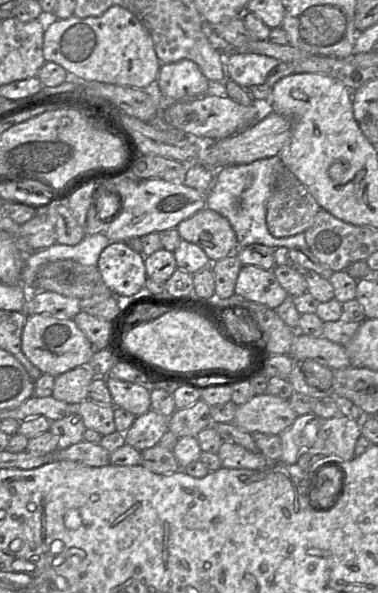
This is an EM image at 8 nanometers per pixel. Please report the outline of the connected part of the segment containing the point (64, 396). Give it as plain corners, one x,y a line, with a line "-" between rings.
88,366
67,371
55,378
52,396
69,404
79,404
88,399
89,386
95,377

